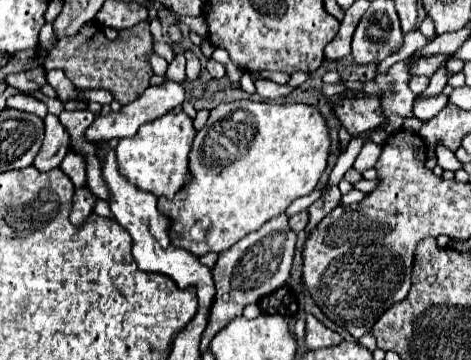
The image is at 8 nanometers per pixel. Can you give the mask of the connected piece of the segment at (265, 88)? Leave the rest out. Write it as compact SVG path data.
M256 78L256 92L258 92L264 100L274 100L274 98L280 98L280 96L290 94L292 88L282 86L282 84L276 84L276 82L266 80L266 78Z

